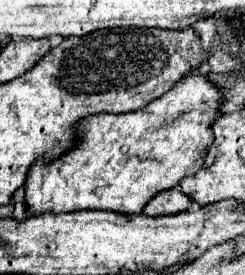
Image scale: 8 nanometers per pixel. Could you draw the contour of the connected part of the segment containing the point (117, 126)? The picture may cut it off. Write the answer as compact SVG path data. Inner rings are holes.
M192 68L166 94L148 106L126 114L96 114L74 126L74 146L52 160L36 160L26 178L26 206L30 214L42 212L76 212L76 210L114 210L122 214L140 214L142 208L158 194L174 188L182 178L192 176L204 164L204 156L214 142L212 122L224 102L222 88L214 84L200 68Z

